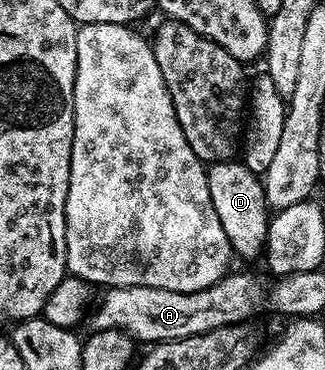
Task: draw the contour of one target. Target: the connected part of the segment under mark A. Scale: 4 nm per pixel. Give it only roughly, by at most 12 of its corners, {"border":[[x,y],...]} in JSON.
{"border":[[228,272],[197,292],[108,288],[94,332],[190,338],[270,312],[268,280]]}

